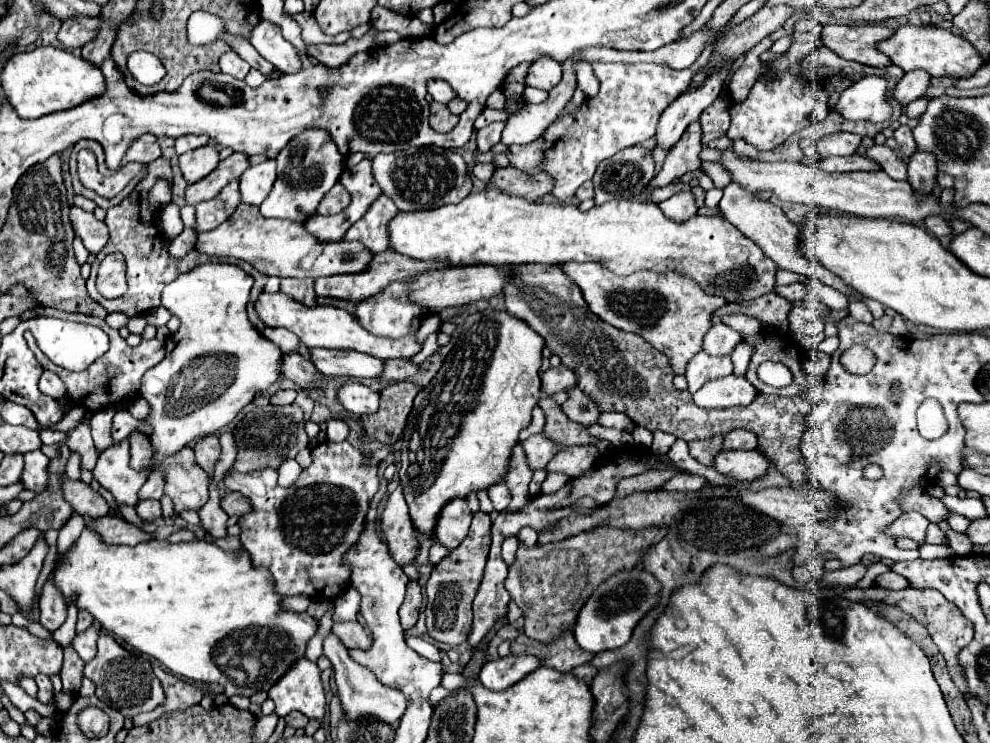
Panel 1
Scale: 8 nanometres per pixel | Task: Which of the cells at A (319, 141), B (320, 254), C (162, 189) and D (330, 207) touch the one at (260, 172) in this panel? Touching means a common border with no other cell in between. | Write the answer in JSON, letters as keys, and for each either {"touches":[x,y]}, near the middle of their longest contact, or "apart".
{"A":{"touches":[273,184]},"B":{"touches":[250,204]},"C":"apart","D":"apart"}

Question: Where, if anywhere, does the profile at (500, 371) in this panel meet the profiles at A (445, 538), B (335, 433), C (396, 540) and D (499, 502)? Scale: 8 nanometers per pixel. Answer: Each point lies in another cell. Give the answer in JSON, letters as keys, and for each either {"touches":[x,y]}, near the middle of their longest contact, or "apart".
{"A":{"touches":[440,513]},"B":"apart","C":{"touches":[407,506]},"D":{"touches":[495,483]}}

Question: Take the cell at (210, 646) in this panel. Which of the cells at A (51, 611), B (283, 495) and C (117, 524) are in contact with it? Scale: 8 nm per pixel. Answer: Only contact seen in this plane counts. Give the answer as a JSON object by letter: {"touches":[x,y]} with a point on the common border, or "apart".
{"A":{"touches":[59,589]},"B":{"touches":[264,568]},"C":{"touches":[116,544]}}

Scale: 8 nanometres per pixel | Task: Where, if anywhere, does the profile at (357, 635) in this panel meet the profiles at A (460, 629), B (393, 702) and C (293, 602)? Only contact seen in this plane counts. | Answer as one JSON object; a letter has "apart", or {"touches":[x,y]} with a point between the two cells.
{"A":"apart","B":{"touches":[340,640]},"C":"apart"}

